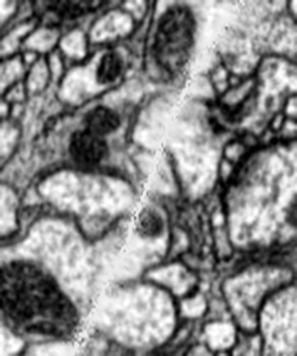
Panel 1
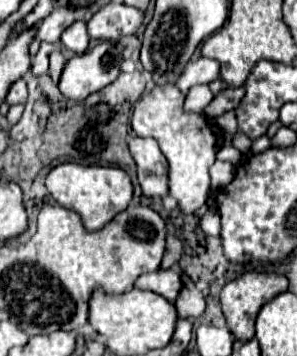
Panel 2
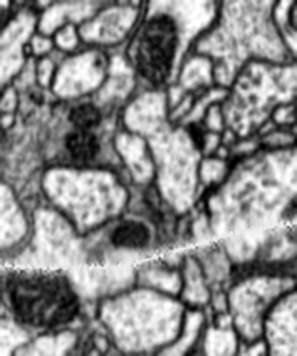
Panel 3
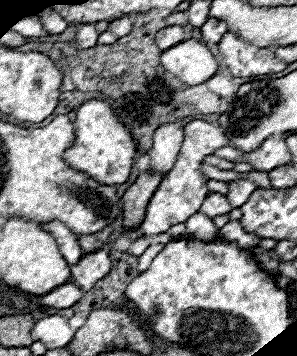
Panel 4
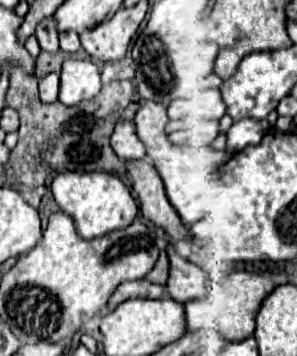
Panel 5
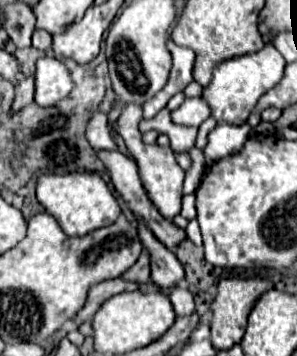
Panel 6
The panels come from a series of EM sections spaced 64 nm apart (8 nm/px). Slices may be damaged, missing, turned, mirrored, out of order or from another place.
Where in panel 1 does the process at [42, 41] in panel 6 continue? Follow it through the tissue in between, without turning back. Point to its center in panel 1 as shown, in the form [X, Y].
[74, 44]

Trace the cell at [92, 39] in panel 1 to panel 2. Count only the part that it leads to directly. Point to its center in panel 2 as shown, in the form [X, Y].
[114, 21]

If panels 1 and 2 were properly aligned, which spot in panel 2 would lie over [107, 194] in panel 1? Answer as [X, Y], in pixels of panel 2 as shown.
[110, 187]

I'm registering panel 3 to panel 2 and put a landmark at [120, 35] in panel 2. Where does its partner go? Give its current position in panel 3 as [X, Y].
[113, 36]

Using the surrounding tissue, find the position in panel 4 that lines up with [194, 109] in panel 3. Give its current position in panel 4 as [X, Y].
[236, 176]

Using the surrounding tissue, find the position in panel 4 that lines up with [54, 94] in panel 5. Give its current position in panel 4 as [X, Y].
[161, 47]

